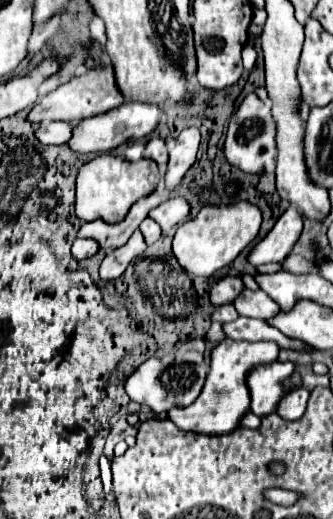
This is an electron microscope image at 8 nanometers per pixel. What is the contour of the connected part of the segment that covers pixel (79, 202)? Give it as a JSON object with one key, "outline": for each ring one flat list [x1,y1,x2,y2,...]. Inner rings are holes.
{"outline":[[101,154,93,162,87,162,81,166,77,174,77,200,75,200,75,212,83,222,91,220,105,220,107,224,121,222,129,208,135,204,135,200,149,196,161,174,157,170,157,164,153,160,137,160,127,162,121,158,115,158,111,154]]}

